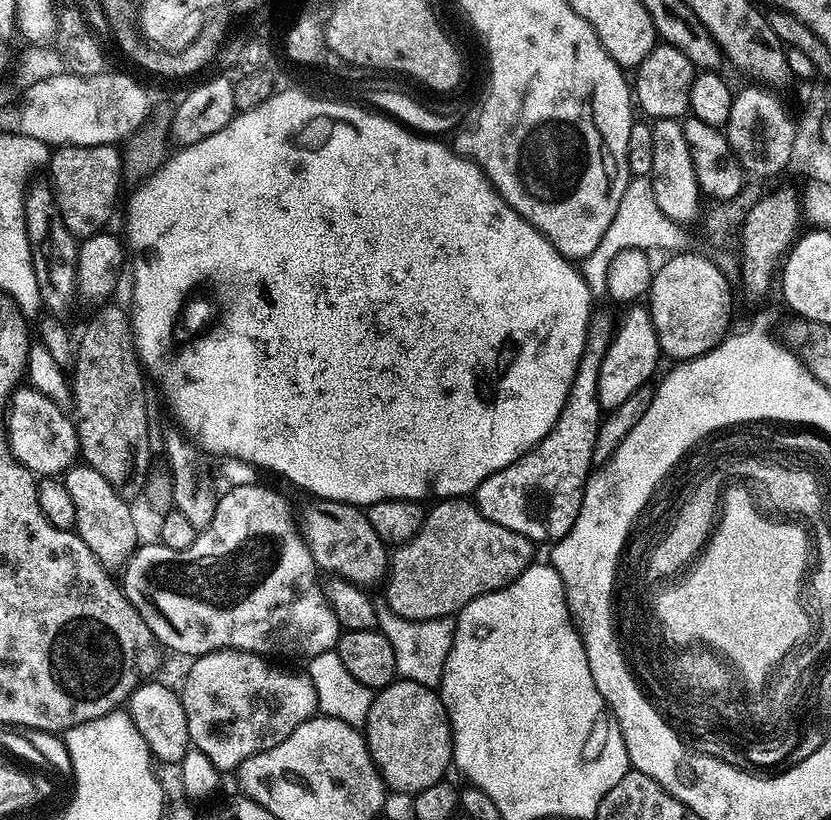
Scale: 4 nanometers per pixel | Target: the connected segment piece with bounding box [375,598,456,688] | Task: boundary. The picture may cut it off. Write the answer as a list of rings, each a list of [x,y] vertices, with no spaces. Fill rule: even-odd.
[[[383,598],[375,599],[375,610],[377,629],[386,634],[394,649],[397,675],[428,688],[439,687],[446,656],[453,645],[455,619],[450,616],[426,620],[402,619],[388,608],[388,602]]]

